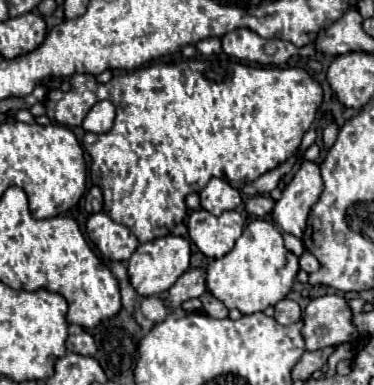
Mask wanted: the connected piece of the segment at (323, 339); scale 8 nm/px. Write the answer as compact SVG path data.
M342 296L314 298L302 316L302 336L306 350L320 350L352 342L358 332L352 324L352 312Z

